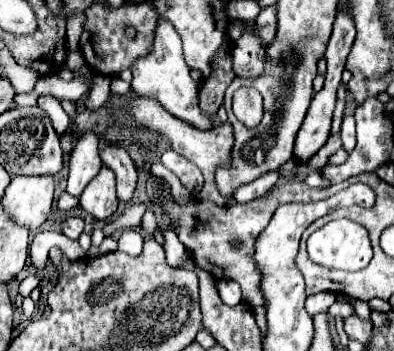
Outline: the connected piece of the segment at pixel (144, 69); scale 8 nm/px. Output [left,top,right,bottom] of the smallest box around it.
[132,19,212,129]

